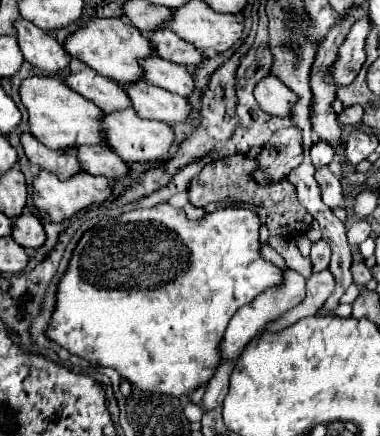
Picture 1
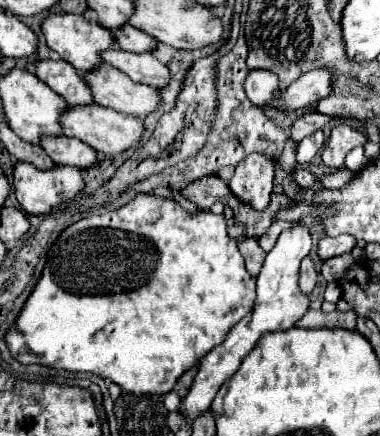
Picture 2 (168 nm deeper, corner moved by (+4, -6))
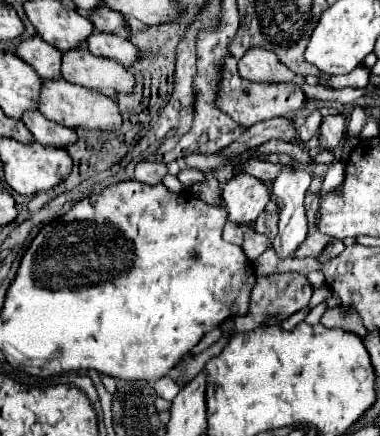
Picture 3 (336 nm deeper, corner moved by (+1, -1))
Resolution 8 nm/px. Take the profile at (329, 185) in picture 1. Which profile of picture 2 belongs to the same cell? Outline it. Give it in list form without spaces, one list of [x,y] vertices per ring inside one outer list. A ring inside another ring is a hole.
[[[296,168],[296,170],[292,172],[292,180],[294,180],[300,188],[310,188],[310,186],[314,186],[316,176],[314,176],[312,172],[304,170],[304,168]]]

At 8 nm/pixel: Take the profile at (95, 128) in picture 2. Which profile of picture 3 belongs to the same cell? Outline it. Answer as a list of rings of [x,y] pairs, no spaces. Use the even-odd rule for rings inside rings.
[[[65,79],[45,81],[41,97],[39,97],[39,111],[49,121],[55,121],[55,123],[71,127],[71,129],[117,131],[119,127],[123,127],[123,117],[119,115],[119,107],[111,97],[107,97],[107,95],[103,95],[99,91],[91,91],[91,89],[73,85],[73,83],[65,81]]]

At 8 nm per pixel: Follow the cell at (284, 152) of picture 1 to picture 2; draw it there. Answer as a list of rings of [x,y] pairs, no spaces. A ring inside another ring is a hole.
[[[250,154],[228,180],[230,192],[254,210],[266,210],[274,184],[274,162],[264,154]]]

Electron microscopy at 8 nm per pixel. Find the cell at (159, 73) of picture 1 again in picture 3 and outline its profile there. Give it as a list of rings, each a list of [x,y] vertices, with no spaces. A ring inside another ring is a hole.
[[[93,33],[87,39],[87,47],[93,55],[115,59],[123,67],[131,67],[131,63],[139,61],[139,51],[135,51],[135,45],[127,37],[115,33]]]

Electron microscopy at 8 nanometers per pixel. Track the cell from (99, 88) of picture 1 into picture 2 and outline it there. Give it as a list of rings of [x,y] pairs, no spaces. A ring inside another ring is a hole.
[[[36,60],[34,74],[46,82],[56,94],[60,94],[68,104],[94,104],[88,84],[84,84],[82,76],[78,74],[72,64],[64,60]]]

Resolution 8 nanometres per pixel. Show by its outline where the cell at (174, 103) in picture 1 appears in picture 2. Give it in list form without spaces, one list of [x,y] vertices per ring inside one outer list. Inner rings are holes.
[[[100,64],[92,68],[90,72],[84,72],[82,78],[88,84],[96,104],[114,108],[126,116],[144,118],[160,102],[152,86],[136,84],[128,76],[124,76],[120,70],[108,64]]]

